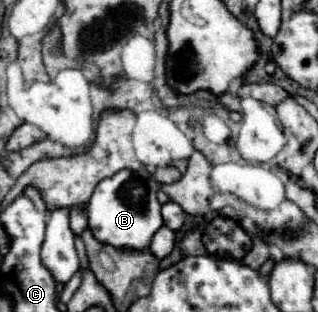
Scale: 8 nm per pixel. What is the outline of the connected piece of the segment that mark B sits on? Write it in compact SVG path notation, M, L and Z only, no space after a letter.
M120 170L114 176L104 178L96 186L86 212L94 236L98 236L102 244L114 244L116 248L148 248L154 232L164 224L154 190L138 172L132 170Z

